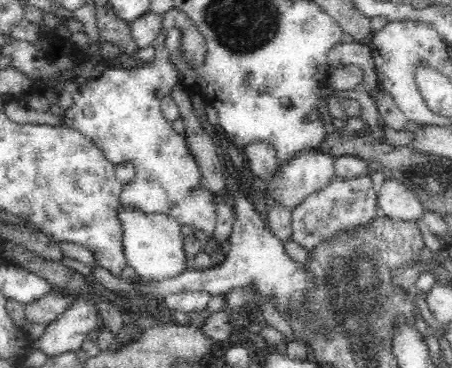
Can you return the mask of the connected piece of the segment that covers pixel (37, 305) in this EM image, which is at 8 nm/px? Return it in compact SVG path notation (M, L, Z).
M58 291L47 293L37 301L25 305L25 321L50 325L68 309L69 302L70 300Z

